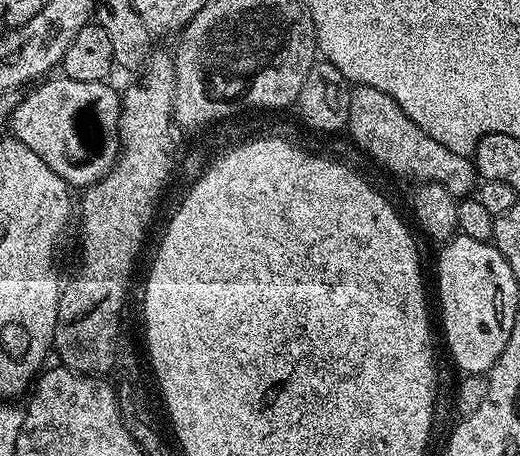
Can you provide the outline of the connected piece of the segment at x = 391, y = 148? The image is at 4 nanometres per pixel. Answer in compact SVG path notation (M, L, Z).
M356 85L351 88L351 92L346 131L347 134L352 134L353 141L370 158L377 159L386 170L393 171L396 175L409 175L410 178L416 179L415 181L420 183L437 183L445 187L451 195L457 197L471 196L477 190L476 165L469 156L450 153L450 149L446 149L444 145L438 145L438 141L434 141L434 137L430 137L425 131L418 129L418 125L414 125L414 121L410 121L410 117L406 117L406 113L398 105L398 101L394 101L380 89Z

